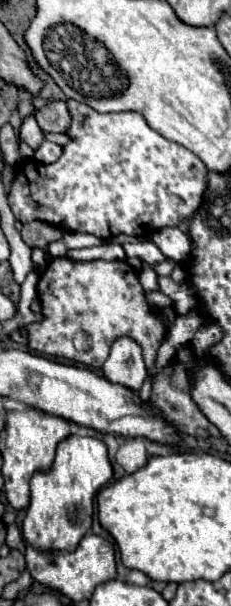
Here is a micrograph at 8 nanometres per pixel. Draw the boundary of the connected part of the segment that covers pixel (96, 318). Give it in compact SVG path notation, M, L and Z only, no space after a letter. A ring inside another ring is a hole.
M57 257L47 263L39 275L37 295L41 301L43 321L27 325L29 349L83 363L91 369L101 369L115 339L127 335L143 349L143 359L149 369L155 367L157 351L165 341L167 325L157 307L147 303L137 271L125 261L73 261L69 257ZM75 333L87 333L91 347L79 353L73 347Z

